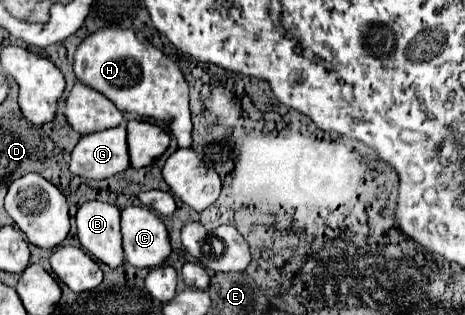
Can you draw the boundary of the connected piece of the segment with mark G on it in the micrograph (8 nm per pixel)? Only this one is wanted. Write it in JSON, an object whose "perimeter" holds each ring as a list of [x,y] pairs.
{"perimeter":[[[125,126],[83,136],[71,152],[69,168],[85,180],[105,180],[125,172],[129,168]]]}

